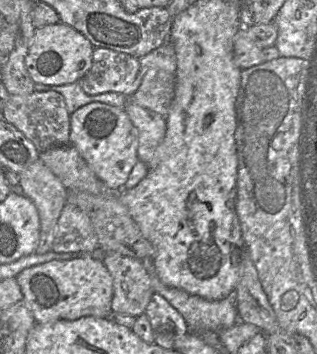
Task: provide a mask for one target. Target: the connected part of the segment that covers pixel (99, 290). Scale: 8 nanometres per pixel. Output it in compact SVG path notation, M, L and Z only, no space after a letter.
M92 256L38 264L21 271L16 281L36 323L83 316L106 317L112 311L112 277L102 260Z

